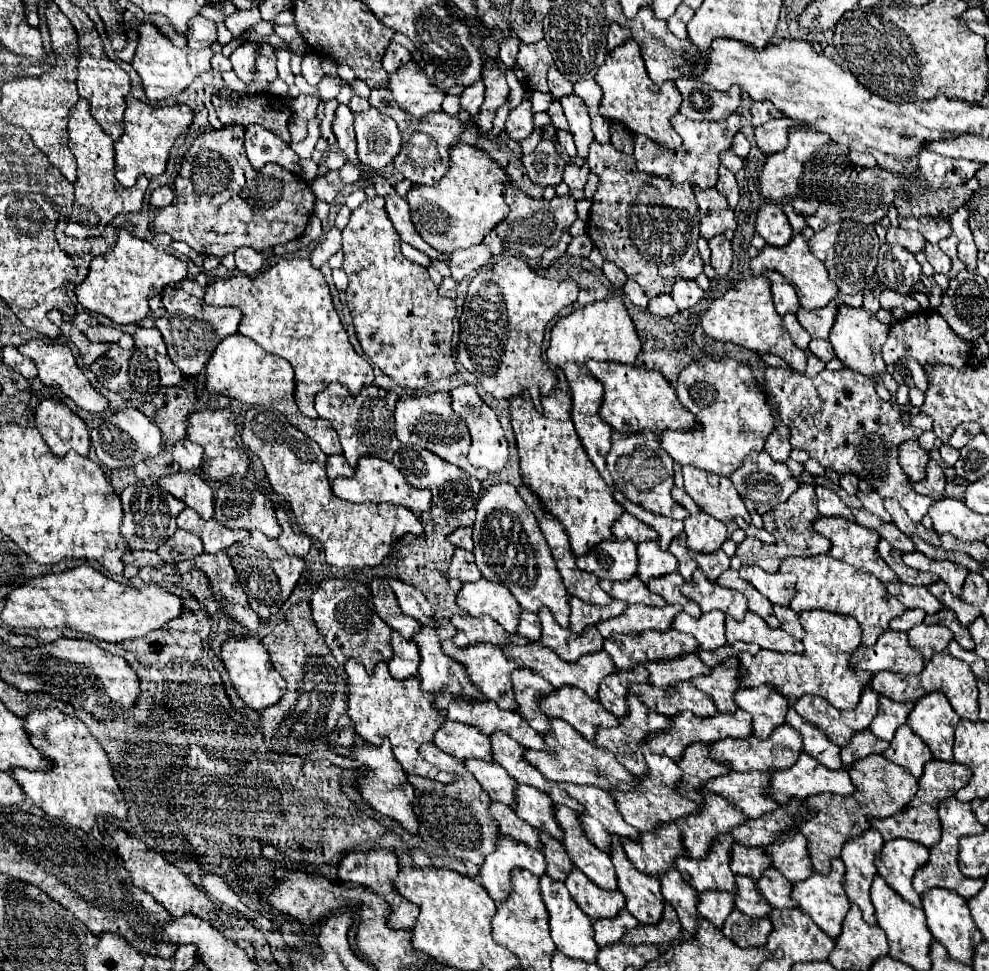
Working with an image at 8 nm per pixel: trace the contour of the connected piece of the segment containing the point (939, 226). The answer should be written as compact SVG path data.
M908 216L908 218L898 218L902 228L910 228L910 230L918 230L926 236L926 240L930 244L938 244L942 238L948 238L952 234L948 220L934 220L930 216Z

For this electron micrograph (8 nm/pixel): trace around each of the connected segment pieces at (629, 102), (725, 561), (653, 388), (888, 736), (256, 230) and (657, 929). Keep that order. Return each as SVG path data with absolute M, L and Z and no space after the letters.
M628 38L622 46L608 52L606 62L596 74L596 84L602 88L602 100L600 100L602 118L622 122L634 134L646 134L660 148L666 148L666 150L678 148L682 140L670 126L670 116L678 112L682 104L682 96L674 82L660 84L660 86L650 84L650 78L646 76L646 68L642 64L640 48L632 38Z
M718 550L712 554L702 554L702 552L692 552L692 558L698 562L698 566L702 568L702 572L706 574L706 578L710 582L716 582L716 578L730 568L730 558Z
M590 360L588 370L604 386L604 398L600 406L600 418L618 432L642 432L652 430L662 434L664 430L690 430L696 420L676 398L674 388L658 370L648 370L644 366L630 366L620 362L596 362Z
M880 696L880 708L878 708L878 716L872 720L870 724L870 732L882 740L892 740L896 728L900 728L910 710L914 708L912 702L894 702L890 698Z
M240 124L222 126L220 130L192 128L190 132L180 136L180 142L184 146L184 158L180 162L180 172L174 180L174 202L166 208L156 208L156 232L166 232L172 236L172 240L186 242L194 252L202 256L214 254L218 258L236 252L240 246L252 246L256 252L266 252L276 244L298 240L304 234L316 202L310 184L302 176L292 174L278 164L266 164L264 168L254 170L248 162L242 140L244 126Z
M666 904L662 920L658 924L650 924L650 926L648 924L638 924L636 928L632 928L622 938L622 942L628 944L628 946L636 946L636 944L660 946L660 944L668 944L668 942L680 938L680 934L682 934L682 928L680 928L678 916L676 916L674 908L670 908Z

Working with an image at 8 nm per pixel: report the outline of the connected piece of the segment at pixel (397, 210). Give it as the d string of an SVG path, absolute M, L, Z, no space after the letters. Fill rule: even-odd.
M374 176L372 180L374 180L374 190L376 190L376 194L386 200L388 218L390 218L390 222L394 224L396 232L400 234L400 238L402 238L404 242L408 242L410 246L418 248L420 252L424 252L426 256L430 256L432 260L444 260L444 262L446 262L448 256L436 252L436 250L434 250L432 246L428 246L428 244L422 240L422 236L416 232L414 224L410 222L410 210L408 210L406 198L402 198L402 196L388 184L386 178Z

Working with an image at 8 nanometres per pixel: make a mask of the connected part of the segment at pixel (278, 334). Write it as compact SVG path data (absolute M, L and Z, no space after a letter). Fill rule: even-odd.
M288 256L260 274L236 274L226 280L216 280L214 284L214 288L224 288L224 294L228 296L226 302L216 300L216 306L236 306L242 310L244 316L238 332L252 338L266 352L292 364L294 398L302 414L318 418L314 410L314 396L330 382L340 382L352 394L358 394L364 384L372 384L374 374L370 364L352 348L348 332L334 310L326 278L310 264L308 258Z

